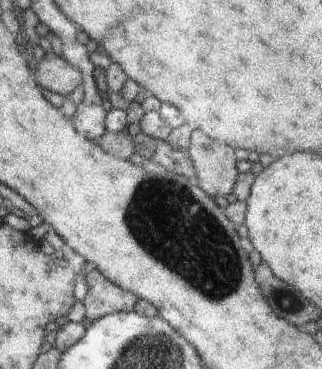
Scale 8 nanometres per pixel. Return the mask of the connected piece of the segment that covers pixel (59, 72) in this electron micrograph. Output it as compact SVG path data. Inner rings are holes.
M55 51L49 52L39 62L37 76L39 84L65 97L85 84L83 70L75 68L75 64L71 64L63 54Z

